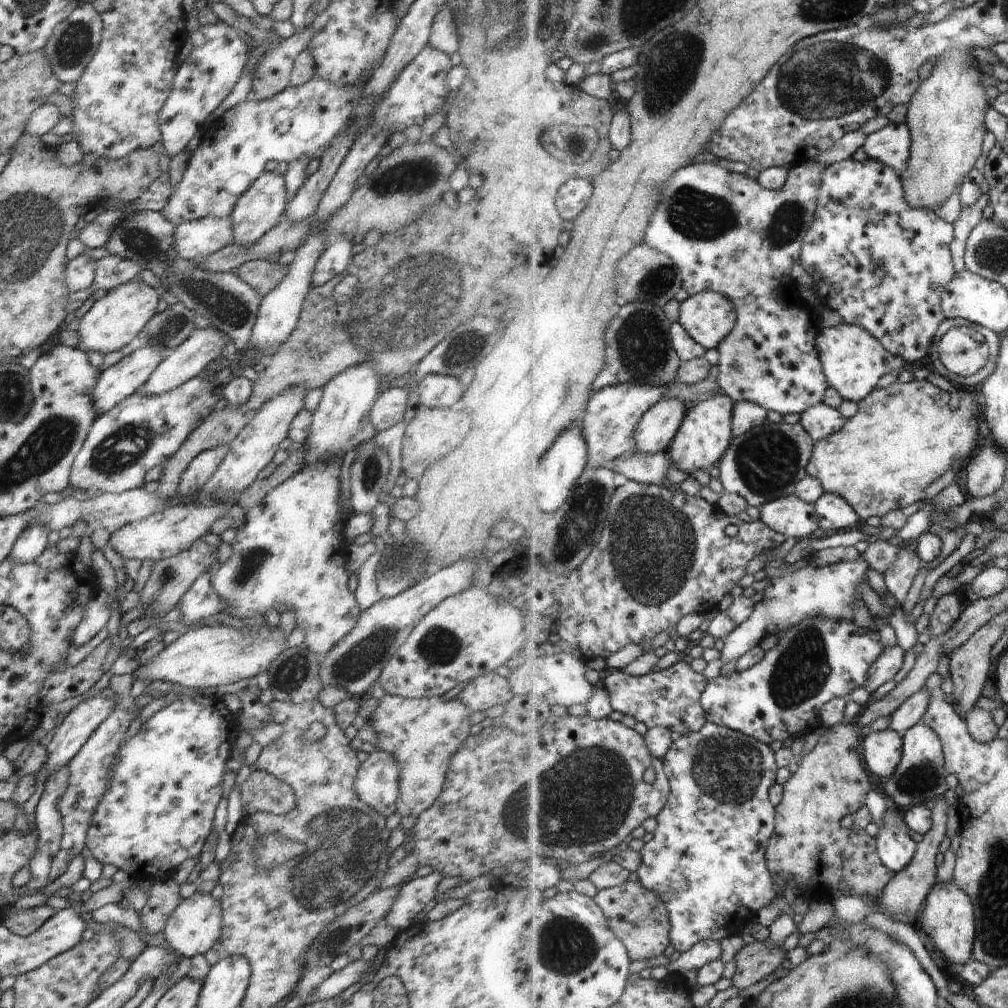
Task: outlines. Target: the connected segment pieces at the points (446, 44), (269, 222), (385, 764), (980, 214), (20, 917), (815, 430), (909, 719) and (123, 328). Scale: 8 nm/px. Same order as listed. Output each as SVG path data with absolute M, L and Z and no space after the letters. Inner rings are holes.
M446 6L436 14L431 24L429 44L448 56L459 50L459 32L454 24L453 12Z
M265 170L253 181L249 189L237 197L230 218L233 224L235 245L252 244L263 234L266 234L275 224L279 223L282 213L285 212L286 204L286 175L276 170Z
M375 750L365 762L360 763L354 786L358 798L372 807L379 815L387 818L397 812L399 766L395 757L384 751Z
M984 193L972 206L966 207L961 211L959 219L955 225L955 239L952 244L955 267L961 273L966 268L966 246L970 240L970 234L985 219L984 210L992 202L990 193Z
M48 905L22 909L3 917L1 923L15 935L25 937L40 928L55 912Z
M822 403L806 411L800 422L817 442L830 439L834 433L840 432L846 426L847 420L839 409Z
M922 689L918 694L911 696L892 716L888 728L899 733L907 733L913 726L925 720L931 703L929 691Z
M139 278L110 289L100 295L90 310L75 323L74 328L79 334L78 348L84 352L97 350L104 355L124 348L157 314L158 300L158 291Z

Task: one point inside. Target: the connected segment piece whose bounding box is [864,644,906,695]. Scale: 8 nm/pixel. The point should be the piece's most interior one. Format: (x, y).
(887, 668)

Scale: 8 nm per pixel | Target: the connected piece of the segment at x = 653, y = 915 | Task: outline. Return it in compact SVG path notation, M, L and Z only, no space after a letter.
M626 881L618 886L598 890L595 897L609 918L614 932L629 948L632 960L652 960L662 956L670 944L673 944L671 932L673 930L672 916L663 896L650 890L639 881Z

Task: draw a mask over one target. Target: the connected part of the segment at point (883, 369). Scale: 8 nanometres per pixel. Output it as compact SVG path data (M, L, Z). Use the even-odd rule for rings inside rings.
M846 322L822 328L817 338L817 349L821 352L831 386L842 394L845 400L857 403L872 395L879 386L906 366L906 360L892 354L869 330Z

